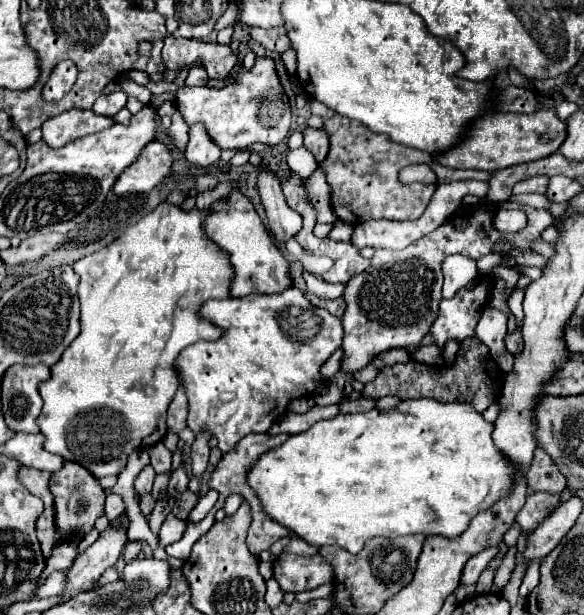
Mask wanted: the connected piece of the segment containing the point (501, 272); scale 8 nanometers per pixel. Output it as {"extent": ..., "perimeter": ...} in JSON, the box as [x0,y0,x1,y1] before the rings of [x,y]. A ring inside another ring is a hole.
{"extent":[493,264,520,296],"perimeter":[[[502,264],[496,266],[493,272],[497,278],[506,282],[506,293],[510,296],[514,292],[515,285],[520,277],[519,273],[514,268]]]}

